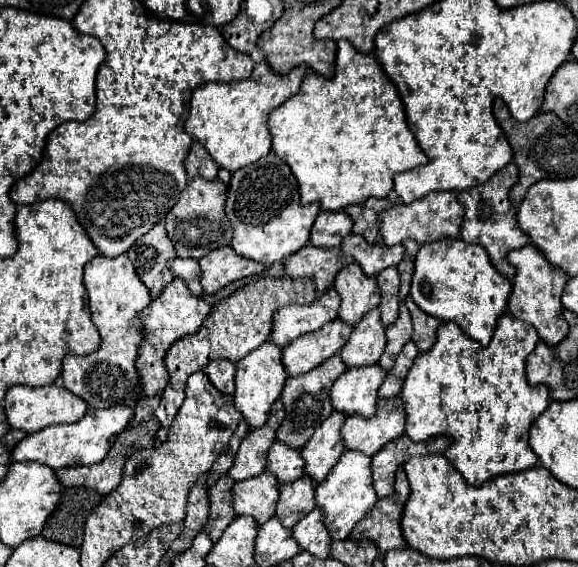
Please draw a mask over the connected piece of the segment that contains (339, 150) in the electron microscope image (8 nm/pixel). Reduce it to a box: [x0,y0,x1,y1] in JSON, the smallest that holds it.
[268,40,428,210]

